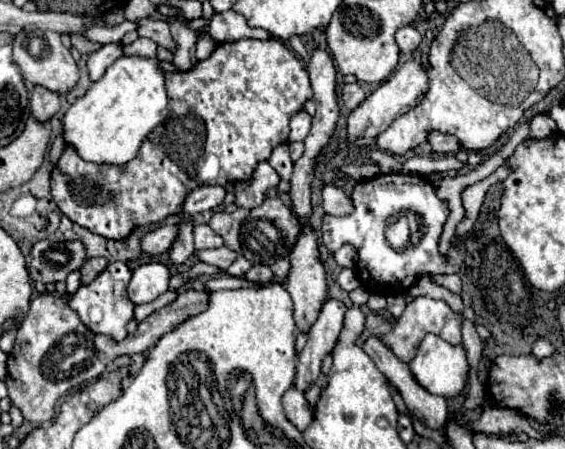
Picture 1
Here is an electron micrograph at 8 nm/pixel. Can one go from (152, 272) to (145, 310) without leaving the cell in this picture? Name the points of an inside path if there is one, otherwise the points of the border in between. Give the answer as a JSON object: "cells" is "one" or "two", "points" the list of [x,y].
{"cells":"two","points":[[134,306],[142,305],[145,303],[151,303],[151,301],[154,301],[155,299],[157,299],[157,297],[164,295],[169,290]]}

